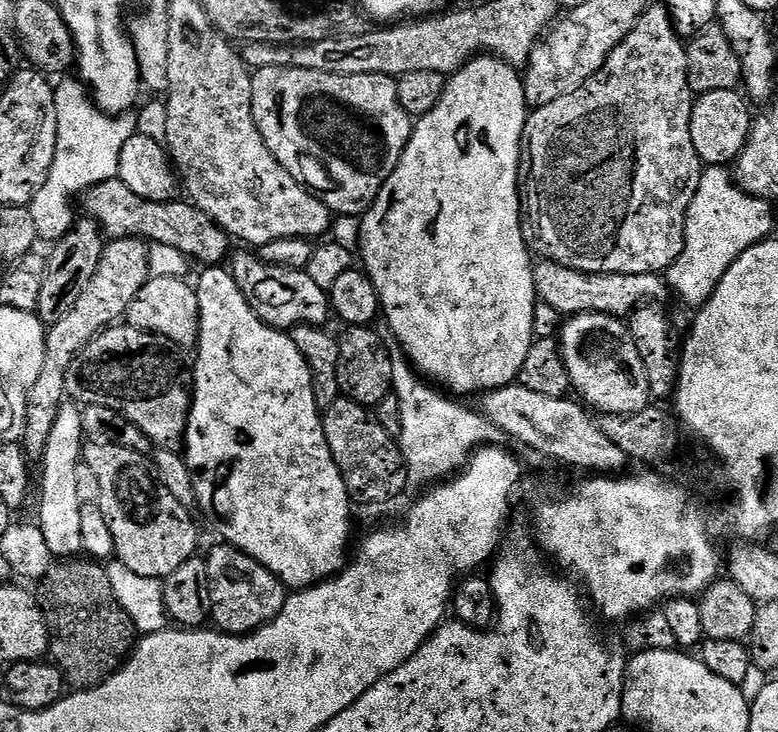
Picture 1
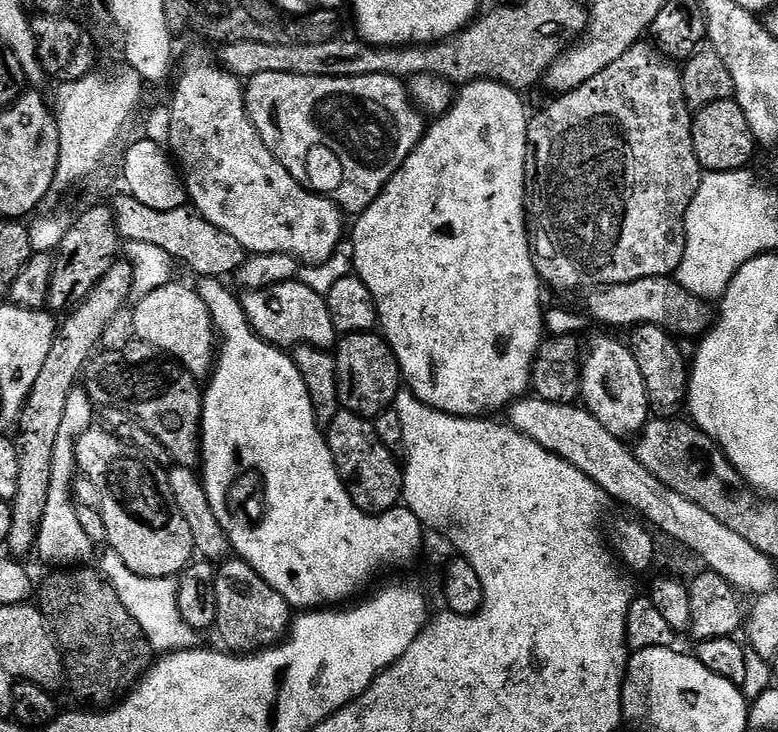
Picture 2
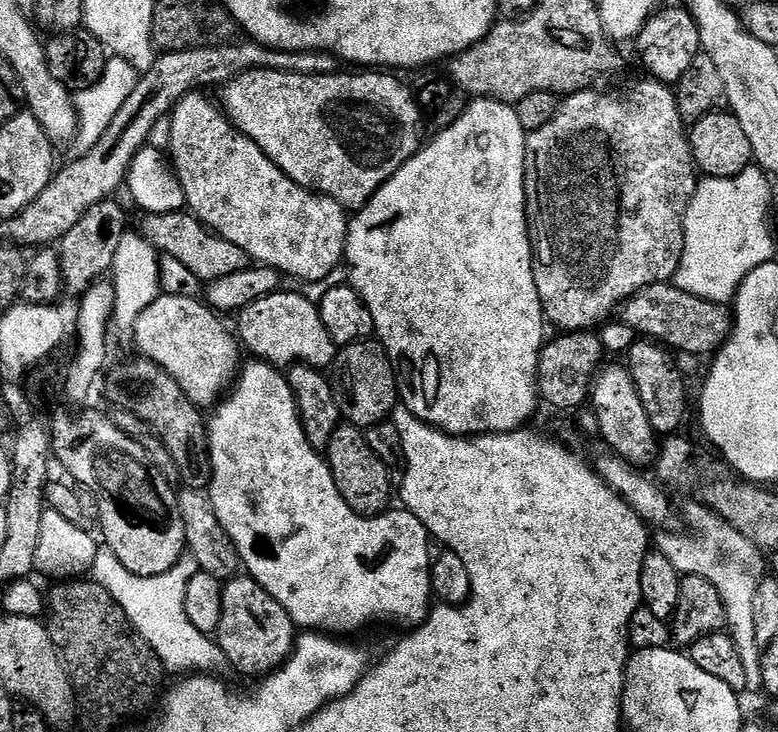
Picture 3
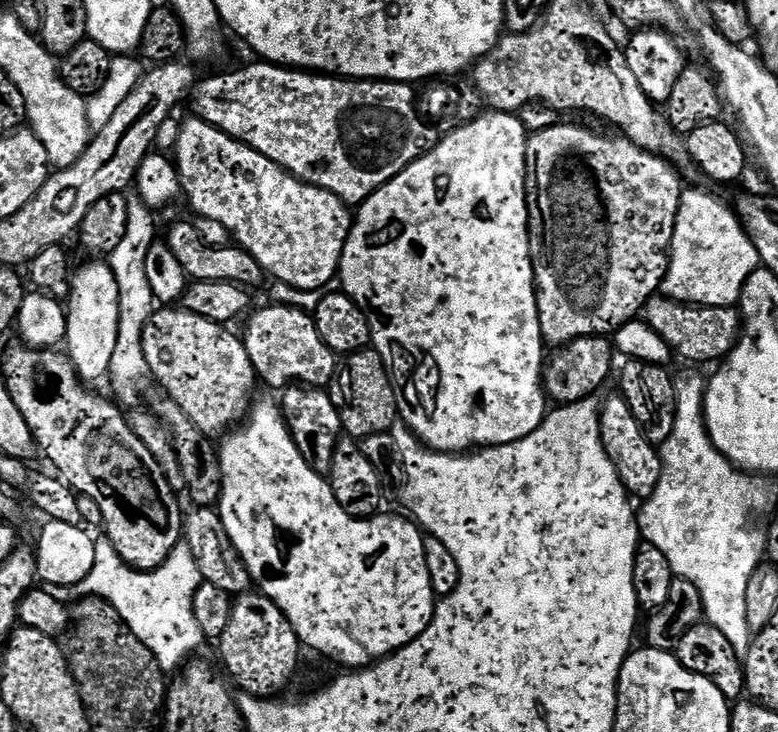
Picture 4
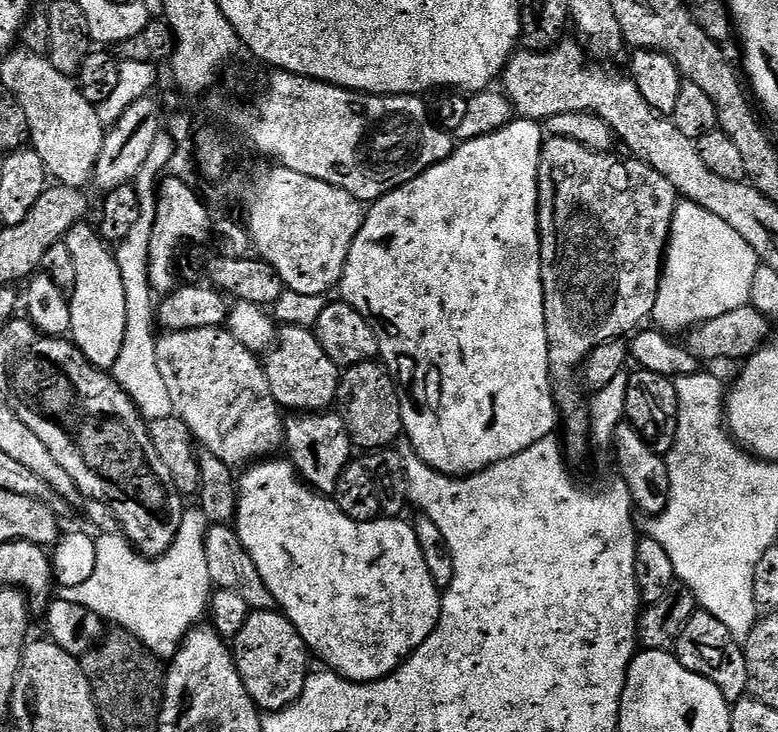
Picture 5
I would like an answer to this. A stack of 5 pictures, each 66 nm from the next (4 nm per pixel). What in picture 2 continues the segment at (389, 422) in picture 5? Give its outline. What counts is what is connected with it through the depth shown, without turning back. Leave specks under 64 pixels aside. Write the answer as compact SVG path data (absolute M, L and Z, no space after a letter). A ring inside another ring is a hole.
M354 332L343 335L334 349L336 385L341 407L347 412L374 419L389 409L402 390L400 364L387 341L376 332Z

